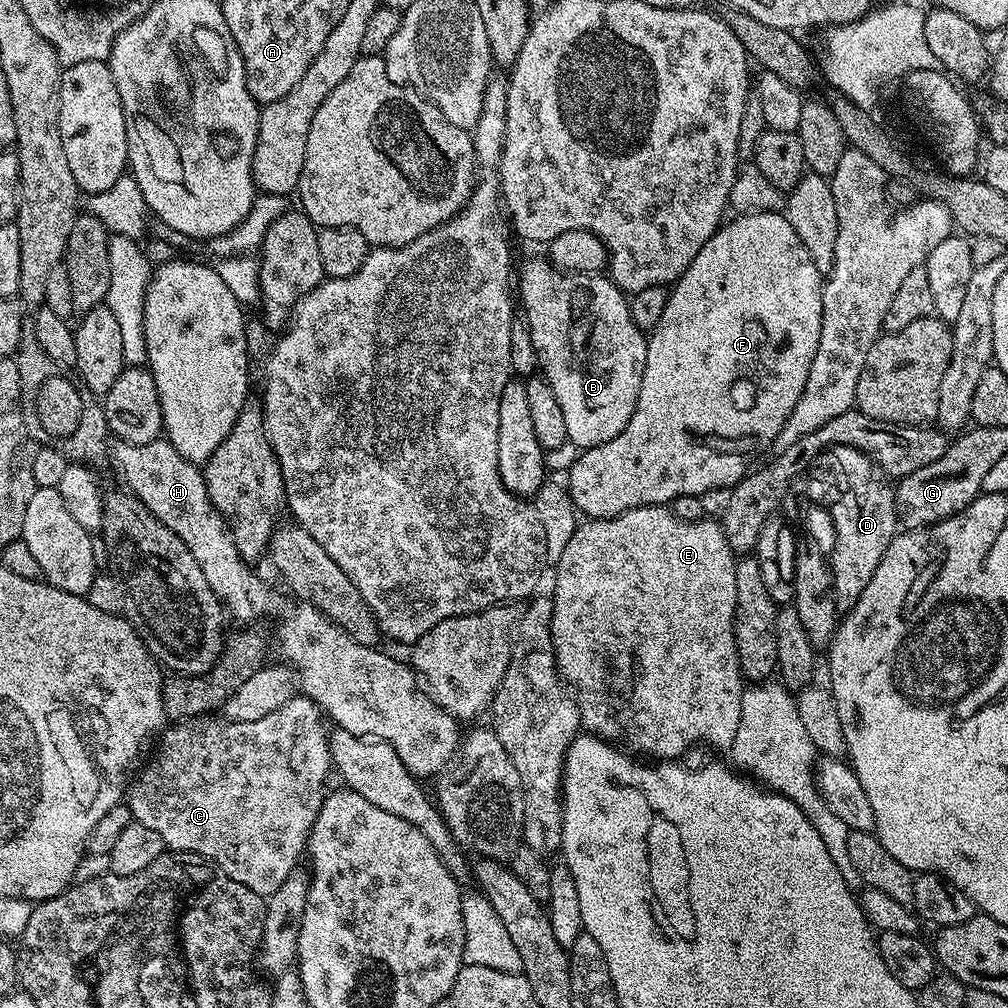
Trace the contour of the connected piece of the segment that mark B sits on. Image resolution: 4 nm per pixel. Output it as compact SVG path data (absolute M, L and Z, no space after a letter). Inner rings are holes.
M546 258L540 260L528 260L524 265L519 265L518 268L518 296L524 299L524 312L522 312L523 319L528 321L528 333L534 342L534 350L540 359L539 371L542 373L544 379L550 382L550 386L554 390L554 398L558 398L558 406L562 406L562 415L566 418L566 430L568 431L569 441L574 445L577 444L577 449L583 450L586 448L593 448L594 446L602 446L606 442L610 442L610 438L618 438L618 434L622 434L622 430L626 430L626 422L630 422L630 414L634 414L634 406L638 402L638 390L642 386L642 370L646 362L646 350L648 349L648 336L632 321L632 315L628 309L629 297L621 292L620 287L616 285L611 278L604 274L597 274L594 272L561 272L558 268L553 268L552 264Z

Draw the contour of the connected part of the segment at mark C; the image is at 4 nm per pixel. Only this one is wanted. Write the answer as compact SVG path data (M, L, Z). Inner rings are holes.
M303 694L293 695L291 700L278 706L278 710L270 710L266 718L257 718L254 722L234 720L225 722L220 718L212 719L216 718L191 718L165 727L154 748L156 757L152 761L149 759L129 783L126 789L126 803L128 809L132 811L133 820L142 822L142 826L150 826L150 830L162 834L165 849L173 852L193 852L199 856L205 856L217 868L221 868L227 876L234 878L234 882L242 882L242 886L250 886L254 894L267 898L270 894L274 894L274 890L278 890L278 886L282 886L282 882L286 882L286 878L290 878L292 871L301 863L300 856L302 860L308 847L308 835L318 818L318 810L326 795L324 783L328 780L328 772L333 771L332 751L328 741L330 728L320 707Z

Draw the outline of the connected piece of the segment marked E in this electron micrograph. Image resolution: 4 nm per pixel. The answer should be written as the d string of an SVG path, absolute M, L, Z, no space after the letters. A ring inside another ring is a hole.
M664 506L635 508L605 520L588 518L577 526L573 537L566 545L566 550L562 553L562 558L554 566L556 585L553 586L552 592L550 591L552 641L556 666L560 670L561 677L574 689L576 702L580 705L580 723L591 735L600 736L609 742L619 742L625 749L648 758L680 758L687 748L692 748L695 744L709 744L712 748L724 748L724 750L731 749L734 736L738 731L742 696L746 687L746 681L740 670L734 634L736 562L737 557L726 542L726 534L715 519L705 518L686 522L678 519Z

